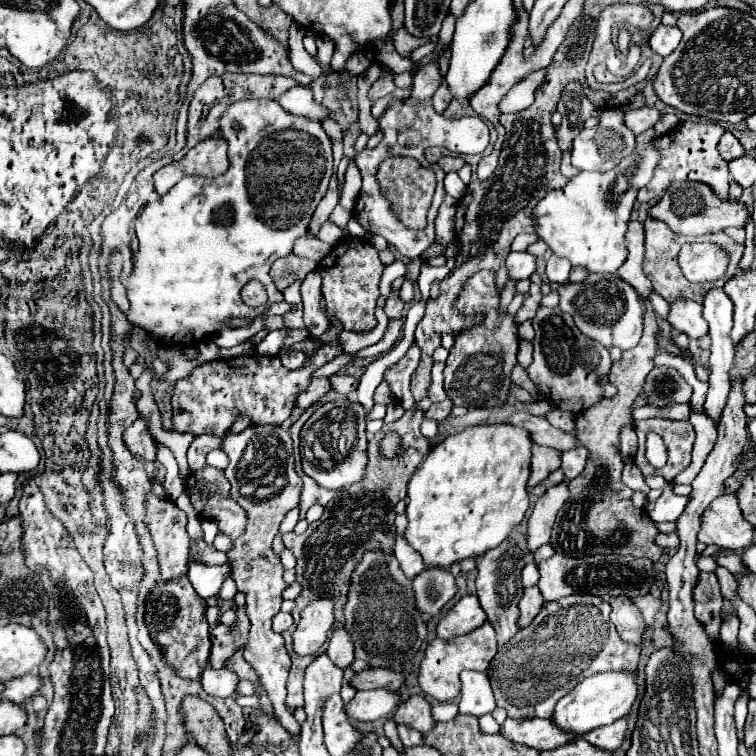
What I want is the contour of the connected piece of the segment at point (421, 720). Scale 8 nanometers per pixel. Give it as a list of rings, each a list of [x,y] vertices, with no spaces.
[[[424,695],[408,697],[394,713],[394,721],[414,727],[418,731],[432,731],[432,727],[436,727],[436,721],[432,717],[432,705]]]

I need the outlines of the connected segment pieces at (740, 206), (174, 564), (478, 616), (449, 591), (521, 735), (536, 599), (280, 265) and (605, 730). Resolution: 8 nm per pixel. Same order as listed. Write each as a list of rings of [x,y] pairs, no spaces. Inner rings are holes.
[[[696,183],[696,187],[690,189],[668,189],[664,197],[650,209],[650,217],[664,221],[672,231],[688,237],[700,237],[706,233],[718,233],[728,227],[746,227],[750,221],[748,205],[736,199],[716,199],[712,195],[712,189],[706,183]]]
[[[154,493],[148,495],[148,529],[158,547],[160,581],[172,581],[188,571],[190,537],[186,533],[186,513],[172,501],[162,501]]]
[[[466,595],[446,613],[444,619],[440,619],[438,637],[452,639],[452,637],[466,635],[466,633],[474,631],[476,627],[482,627],[484,621],[486,621],[486,615],[484,615],[476,595]]]
[[[428,567],[428,569],[424,569],[420,575],[416,575],[412,579],[412,591],[416,595],[416,609],[426,617],[434,617],[456,595],[456,579],[444,567]]]
[[[506,719],[500,731],[510,741],[524,743],[538,751],[560,747],[576,739],[576,735],[564,735],[564,731],[560,731],[552,719]]]
[[[538,587],[524,589],[524,593],[520,597],[520,603],[518,603],[518,607],[520,607],[520,619],[518,621],[520,621],[520,625],[522,627],[528,627],[530,621],[542,609],[542,605],[544,605],[544,597],[540,595],[540,589]]]
[[[290,253],[288,257],[282,257],[282,259],[276,259],[272,263],[272,269],[270,269],[270,277],[272,281],[276,283],[276,289],[278,291],[284,291],[288,285],[296,283],[296,281],[302,281],[312,269],[316,269],[316,261],[312,259],[306,259],[306,257],[298,257],[294,253]]]
[[[618,719],[616,723],[610,723],[608,727],[600,727],[596,731],[588,731],[584,735],[584,739],[588,743],[600,747],[600,749],[614,751],[614,749],[618,749],[622,745],[626,729],[628,729],[628,719]]]

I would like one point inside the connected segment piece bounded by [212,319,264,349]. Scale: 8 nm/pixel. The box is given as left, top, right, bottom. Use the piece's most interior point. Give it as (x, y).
(227, 338)

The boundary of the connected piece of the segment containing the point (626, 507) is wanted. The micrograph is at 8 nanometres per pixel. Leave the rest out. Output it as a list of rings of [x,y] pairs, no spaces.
[[[630,221],[626,231],[626,247],[628,247],[628,259],[618,271],[618,277],[622,277],[626,283],[630,283],[646,303],[646,315],[644,315],[644,335],[638,343],[638,347],[628,349],[622,353],[622,359],[616,361],[608,373],[608,381],[618,389],[614,397],[606,397],[588,411],[584,411],[576,421],[576,437],[580,443],[590,451],[590,461],[582,475],[568,481],[570,497],[568,503],[558,511],[556,523],[552,527],[550,545],[556,553],[562,555],[594,555],[594,553],[616,553],[616,555],[634,555],[634,557],[648,557],[652,561],[658,561],[662,555],[662,547],[656,545],[656,537],[660,531],[656,525],[648,519],[646,511],[636,509],[632,505],[632,489],[628,489],[622,483],[622,457],[620,457],[620,431],[626,425],[632,425],[632,411],[634,401],[640,395],[640,387],[644,385],[644,379],[654,367],[654,357],[658,353],[658,335],[660,327],[656,321],[654,307],[648,301],[648,295],[654,291],[650,279],[644,275],[644,227],[640,221]]]

